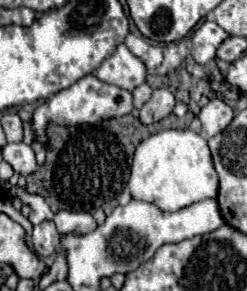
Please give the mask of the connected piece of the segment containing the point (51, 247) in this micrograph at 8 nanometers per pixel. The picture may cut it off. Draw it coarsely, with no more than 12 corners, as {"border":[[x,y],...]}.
{"border":[[54,221],[34,225],[36,255],[54,255],[60,245]]}

